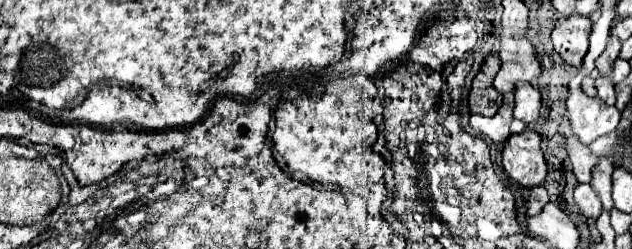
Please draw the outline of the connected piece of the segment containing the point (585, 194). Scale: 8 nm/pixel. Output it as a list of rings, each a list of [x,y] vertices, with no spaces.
[[[580,183],[580,185],[574,189],[574,201],[576,201],[578,209],[582,211],[582,215],[588,217],[588,219],[598,219],[598,215],[602,213],[600,197],[596,195],[596,191],[594,191],[590,185]]]

